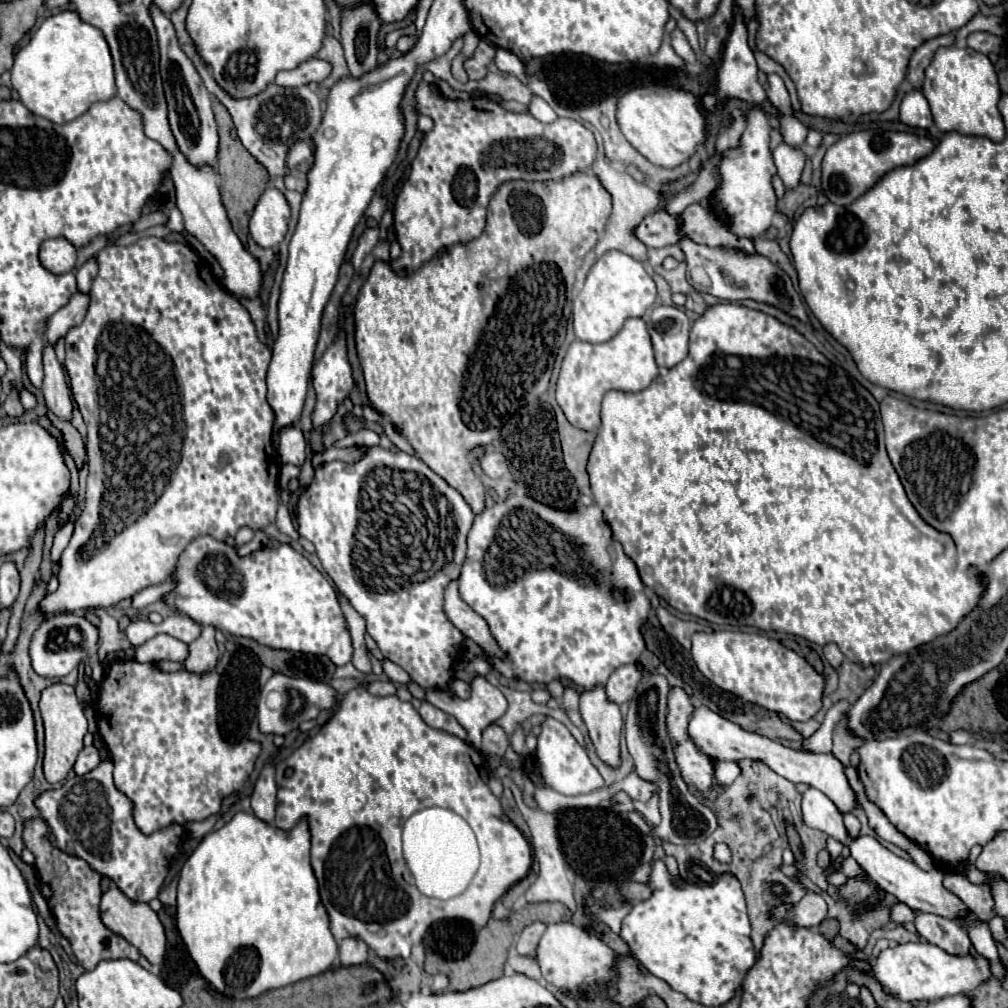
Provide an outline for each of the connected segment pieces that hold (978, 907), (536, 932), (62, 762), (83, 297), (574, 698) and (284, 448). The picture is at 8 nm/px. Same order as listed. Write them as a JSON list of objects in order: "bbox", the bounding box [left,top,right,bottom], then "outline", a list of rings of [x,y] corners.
[{"bbox":[943,872,995,914],"outline":[[[947,872],[943,886],[945,886],[951,894],[959,896],[961,902],[963,902],[969,910],[975,910],[975,914],[979,914],[979,912],[995,912],[995,910],[993,910],[993,898],[991,898],[989,886],[975,886],[975,884],[971,884],[965,876],[959,876],[957,880],[959,880],[959,882],[957,882],[957,888],[959,888],[959,890],[951,890],[951,874]]]},{"bbox":[515,922,547,956],"outline":[[[533,922],[529,924],[517,938],[517,944],[515,944],[515,950],[519,956],[535,956],[535,950],[537,950],[537,944],[539,944],[539,938],[543,936],[547,924],[543,922]]]},{"bbox":[39,682,87,784],"outline":[[[61,682],[43,690],[39,708],[41,708],[43,724],[45,724],[43,772],[45,772],[47,782],[59,784],[73,770],[77,754],[83,750],[83,736],[87,734],[87,718],[75,696],[75,688],[69,684],[61,684]]]},{"bbox":[47,292,89,346],"outline":[[[75,292],[71,296],[71,302],[51,316],[49,328],[47,328],[47,344],[49,346],[55,346],[69,332],[69,328],[83,322],[83,318],[87,314],[87,302],[89,302],[87,294]]]},{"bbox":[563,686,583,728],"outline":[[[567,686],[565,688],[565,694],[563,694],[563,708],[565,708],[565,712],[569,714],[569,718],[571,718],[571,722],[575,724],[575,726],[579,726],[579,728],[583,728],[583,718],[581,718],[581,714],[577,712],[579,710],[579,692],[575,690],[575,688],[571,688],[571,686]]]},{"bbox":[277,426,305,466],"outline":[[[289,426],[279,434],[277,454],[281,462],[301,466],[305,462],[305,438],[297,426]]]}]

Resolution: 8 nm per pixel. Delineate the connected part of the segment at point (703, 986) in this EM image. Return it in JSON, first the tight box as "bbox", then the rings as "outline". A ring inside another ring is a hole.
{"bbox":[621,860,755,1006],"outline":[[[653,860],[647,886],[651,888],[651,896],[643,902],[635,902],[621,924],[621,938],[629,944],[629,952],[651,974],[665,980],[673,990],[685,994],[689,1000],[703,1006],[727,1004],[735,996],[749,968],[755,964],[755,948],[749,938],[751,924],[739,880],[733,874],[721,874],[711,886],[689,884],[687,880],[683,884],[675,884],[665,862]]]}

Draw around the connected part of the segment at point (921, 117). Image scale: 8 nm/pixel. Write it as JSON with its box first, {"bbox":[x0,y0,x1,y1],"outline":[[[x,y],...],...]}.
{"bbox":[899,90,933,128],"outline":[[[911,90],[901,106],[899,106],[899,118],[905,126],[911,126],[911,128],[931,128],[933,126],[933,118],[931,118],[931,110],[929,110],[929,104],[927,100],[923,98],[921,90]]]}

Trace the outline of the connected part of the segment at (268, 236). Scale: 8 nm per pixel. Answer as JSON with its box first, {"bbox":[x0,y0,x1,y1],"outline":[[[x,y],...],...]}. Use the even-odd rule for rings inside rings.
{"bbox":[249,186,291,248],"outline":[[[269,186],[251,214],[251,222],[249,222],[251,238],[261,248],[277,246],[285,238],[289,218],[291,218],[291,210],[285,196]]]}

